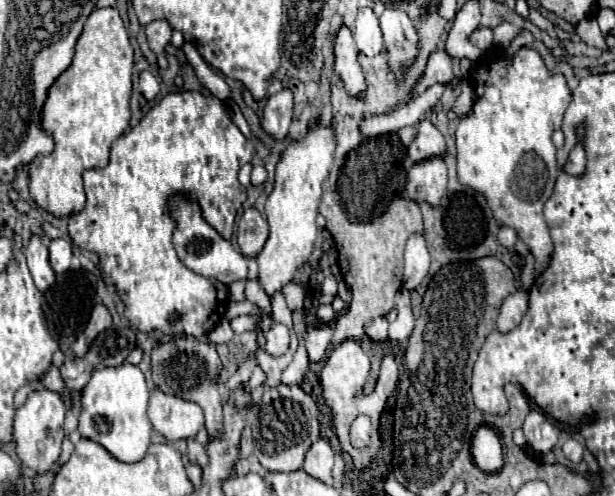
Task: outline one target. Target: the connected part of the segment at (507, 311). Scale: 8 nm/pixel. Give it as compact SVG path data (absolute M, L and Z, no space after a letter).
M524 291L512 293L502 303L502 309L500 309L500 315L498 315L498 331L500 333L512 331L522 321L526 309L528 309L528 293L524 293Z

